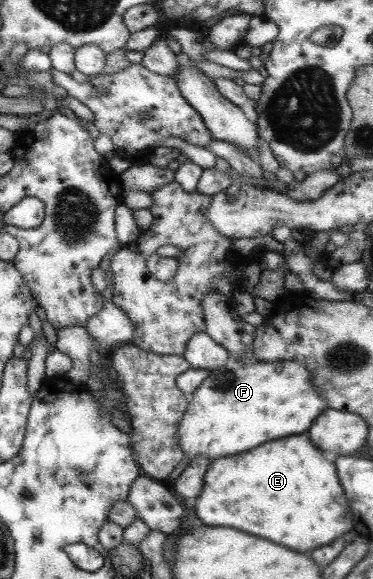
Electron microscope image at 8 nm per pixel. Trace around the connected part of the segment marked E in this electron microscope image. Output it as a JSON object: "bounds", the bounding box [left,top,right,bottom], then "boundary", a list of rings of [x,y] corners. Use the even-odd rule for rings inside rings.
{"bounds":[193,434,352,552],"boundary":[[[298,434],[290,438],[280,438],[255,446],[246,454],[234,454],[232,458],[218,458],[210,461],[203,474],[200,494],[193,502],[193,512],[206,526],[228,526],[266,538],[274,544],[282,544],[296,552],[306,552],[330,544],[336,536],[349,533],[352,529],[352,516],[348,502],[344,498],[342,486],[338,484],[334,464],[324,460],[320,450],[308,440],[308,434]]]}

